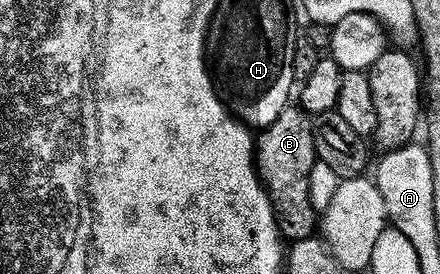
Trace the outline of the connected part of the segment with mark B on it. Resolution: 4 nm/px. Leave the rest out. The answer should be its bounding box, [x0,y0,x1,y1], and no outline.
[254,106,318,242]

